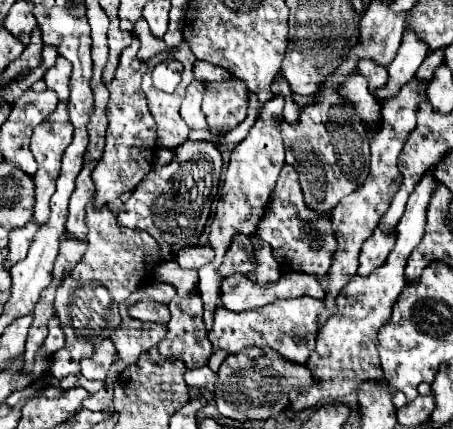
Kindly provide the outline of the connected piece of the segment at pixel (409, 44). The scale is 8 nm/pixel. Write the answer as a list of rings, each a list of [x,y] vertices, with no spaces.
[[[412,27],[406,29],[404,37],[402,37],[402,45],[400,45],[394,61],[388,65],[388,73],[390,73],[388,83],[380,91],[376,91],[376,97],[382,101],[386,97],[396,95],[396,91],[400,91],[400,87],[416,75],[416,71],[426,55],[428,55],[426,43],[418,39],[418,35],[416,35],[416,31],[412,31]]]

